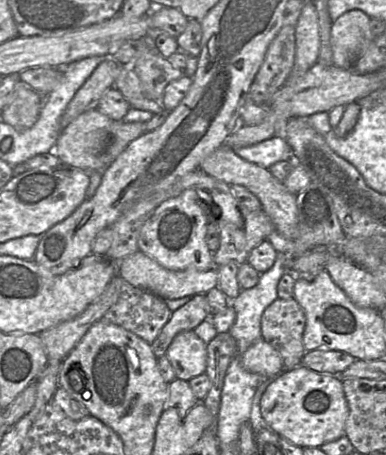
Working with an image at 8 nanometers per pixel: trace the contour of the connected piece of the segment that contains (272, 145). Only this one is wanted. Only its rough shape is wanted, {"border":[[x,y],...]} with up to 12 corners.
{"border":[[274,136],[233,150],[244,160],[268,169],[294,158],[285,138]]}

